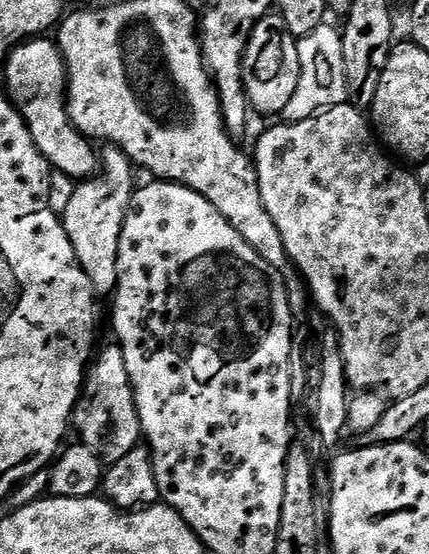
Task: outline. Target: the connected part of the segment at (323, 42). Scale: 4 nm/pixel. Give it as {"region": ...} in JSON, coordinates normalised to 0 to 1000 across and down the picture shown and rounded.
{"region":[[[786,52],[730,54],[713,69],[695,70],[699,94],[699,152],[681,170],[681,181],[662,188],[653,213],[657,220],[697,220],[734,213],[774,191],[802,191],[811,184],[811,137],[802,130],[802,79]]]}

